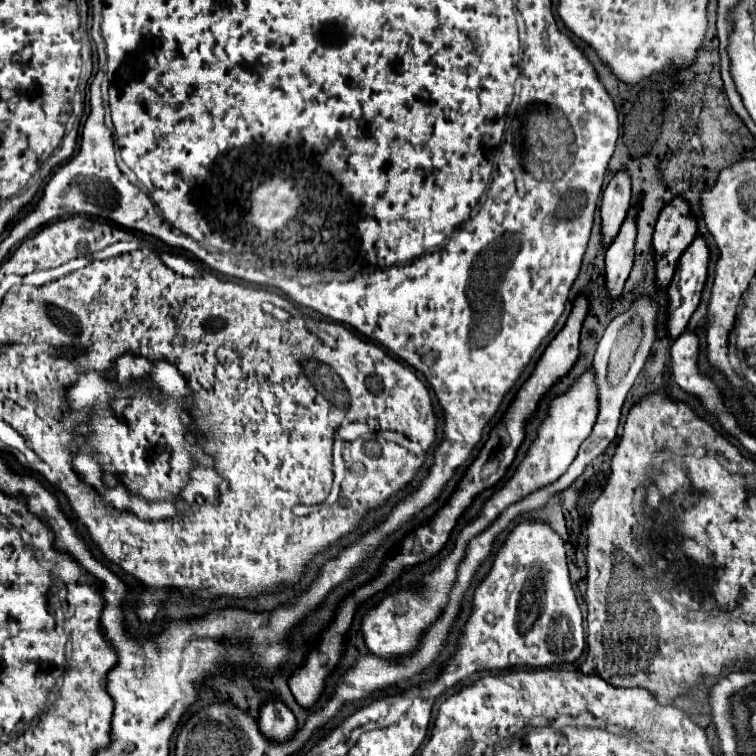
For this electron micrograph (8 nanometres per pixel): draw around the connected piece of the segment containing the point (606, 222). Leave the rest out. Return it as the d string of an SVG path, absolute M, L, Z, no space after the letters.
M616 173L602 195L600 205L600 233L602 233L602 249L612 245L614 237L618 235L626 215L630 209L630 177L628 173Z

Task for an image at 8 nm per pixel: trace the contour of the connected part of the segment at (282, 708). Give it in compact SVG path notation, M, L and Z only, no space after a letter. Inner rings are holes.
M280 699L268 701L260 711L258 725L266 737L272 737L272 741L288 741L288 737L296 731L296 717Z

